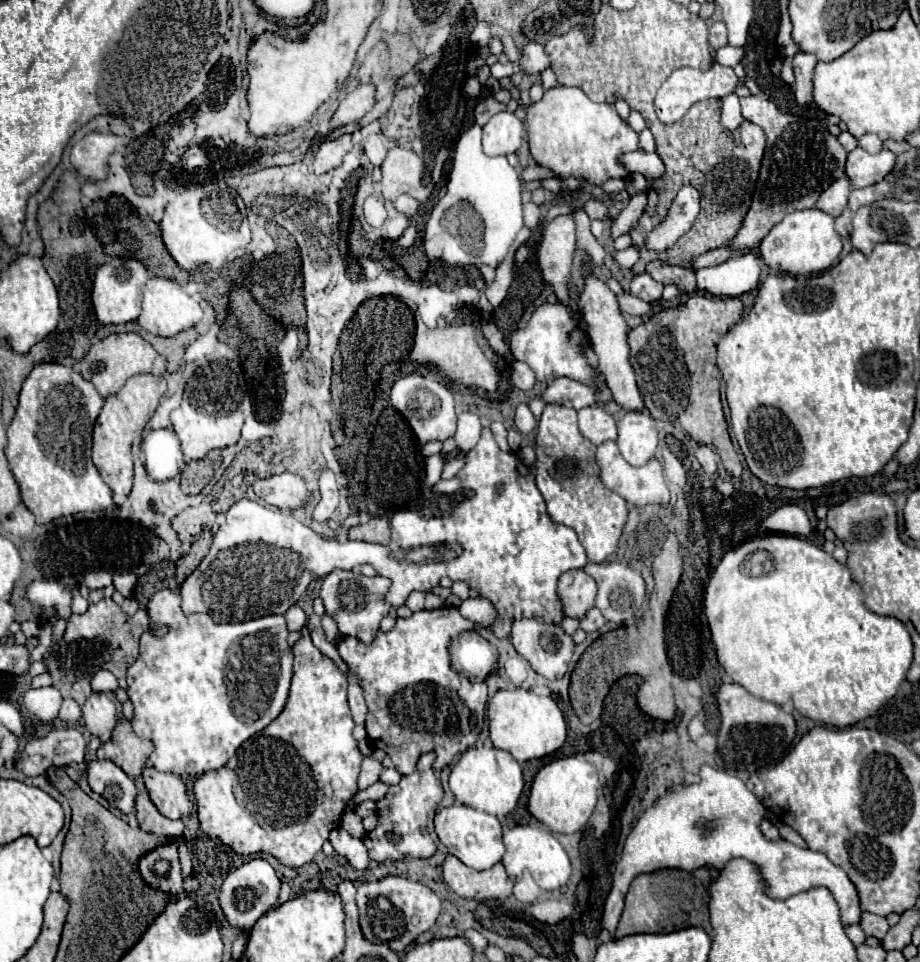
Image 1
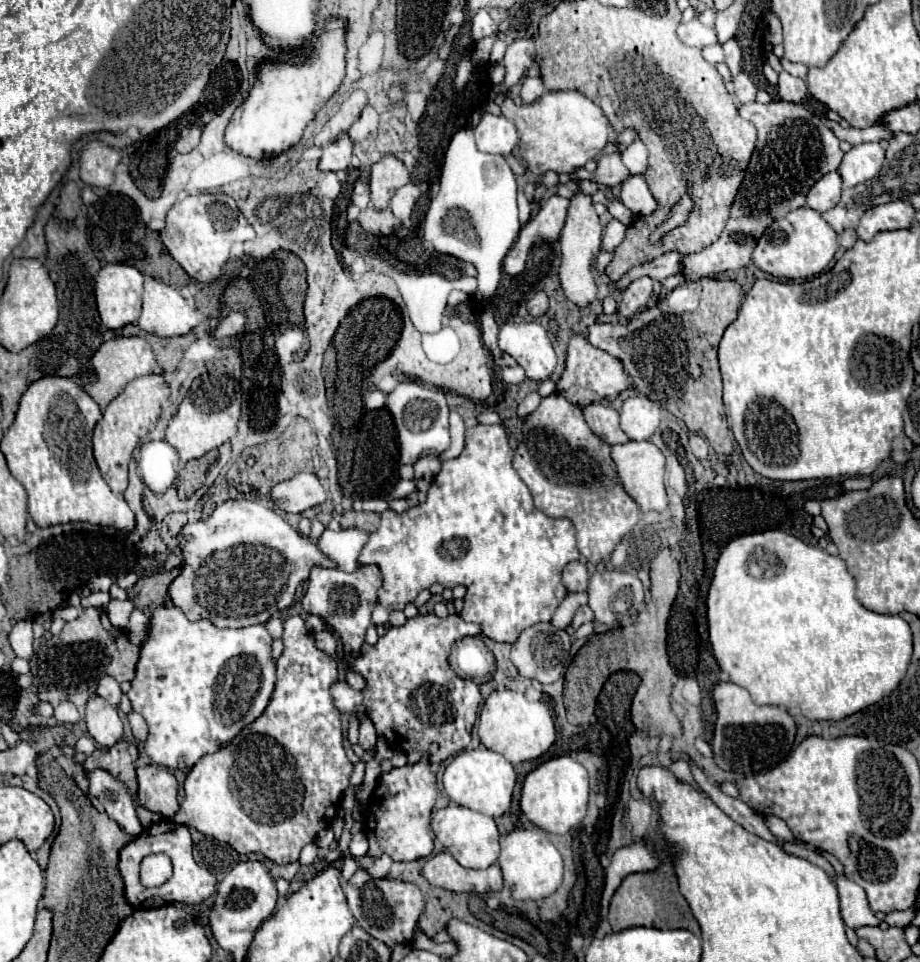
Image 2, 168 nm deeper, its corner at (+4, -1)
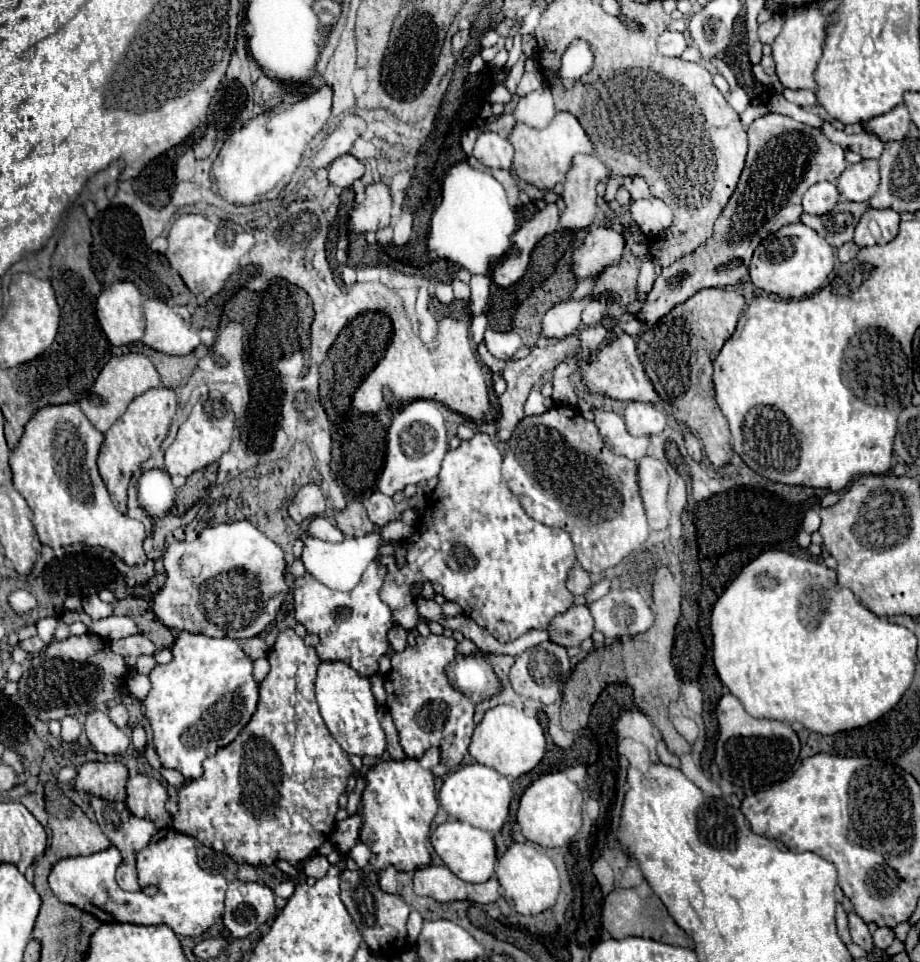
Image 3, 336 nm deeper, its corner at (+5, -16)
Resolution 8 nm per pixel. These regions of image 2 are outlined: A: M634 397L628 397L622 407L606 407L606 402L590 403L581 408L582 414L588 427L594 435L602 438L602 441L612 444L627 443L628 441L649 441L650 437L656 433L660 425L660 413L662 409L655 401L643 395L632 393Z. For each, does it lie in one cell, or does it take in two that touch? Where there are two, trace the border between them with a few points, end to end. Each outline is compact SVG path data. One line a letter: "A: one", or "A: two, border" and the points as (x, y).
A: two, border (618, 407), (618, 424), (631, 440)

